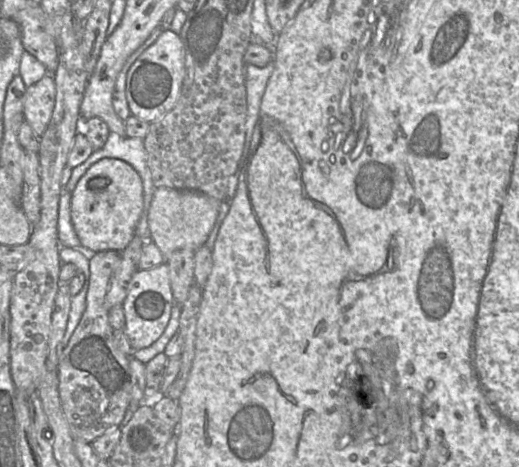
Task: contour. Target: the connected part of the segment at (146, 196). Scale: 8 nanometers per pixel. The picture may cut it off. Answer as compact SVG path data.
M111 132L105 145L94 150L89 158L81 165L72 169L71 178L62 190L72 191L80 178L96 162L103 158L116 158L127 162L138 173L143 186L143 207L136 225L134 236L144 241L151 241L148 227L148 213L153 194L156 190L147 163L147 153L142 139L122 137Z

